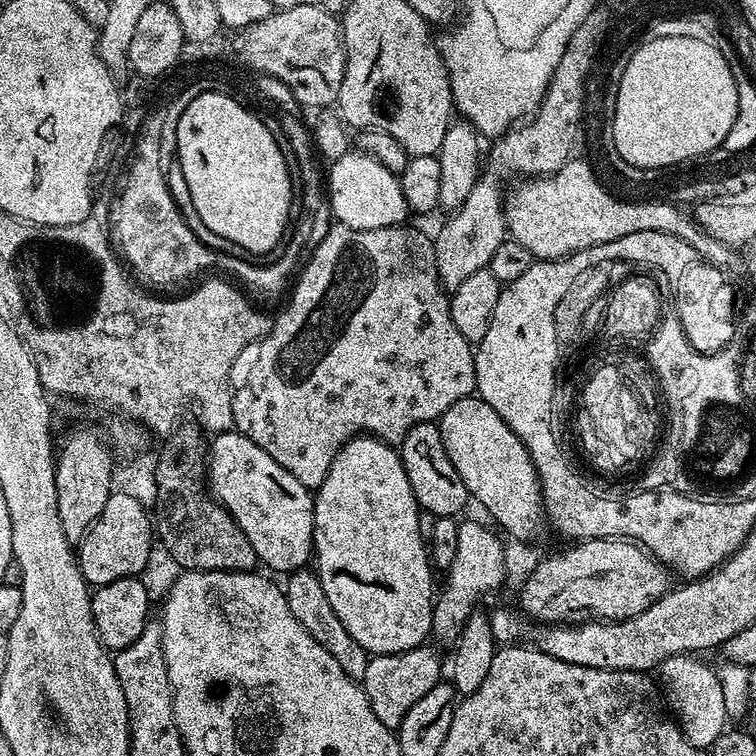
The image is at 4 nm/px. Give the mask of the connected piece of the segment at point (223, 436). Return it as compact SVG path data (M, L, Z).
M235 430L215 433L208 444L206 487L250 538L261 565L291 574L313 559L313 493L294 474L278 466L262 446Z

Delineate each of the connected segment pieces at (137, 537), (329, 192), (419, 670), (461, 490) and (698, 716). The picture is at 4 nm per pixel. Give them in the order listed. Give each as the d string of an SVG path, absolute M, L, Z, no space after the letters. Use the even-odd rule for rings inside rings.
M113 491L106 506L102 506L102 514L98 514L96 521L84 533L83 540L79 541L80 573L90 586L118 582L118 578L127 576L140 576L152 556L152 540L154 544L154 524L149 509L130 494Z
M360 150L348 154L330 164L326 172L326 196L332 199L332 212L339 223L358 230L378 230L403 225L410 209L400 189L397 173L386 170L374 157Z
M428 647L411 648L398 654L382 654L369 659L362 687L370 702L370 710L374 710L382 726L399 729L410 706L414 706L414 702L418 702L422 694L427 694L433 686L441 683L440 660L436 657L435 650Z
M432 422L416 424L400 441L398 451L406 478L410 478L410 490L414 490L414 498L421 509L432 512L436 517L459 517L460 511L470 504L470 497L454 462L450 462L450 454L446 454L439 427Z
M692 654L666 658L658 669L658 684L671 715L680 726L680 732L695 748L708 750L726 731L730 719L725 699L722 698L722 682L717 676L717 669L700 660L703 659Z

